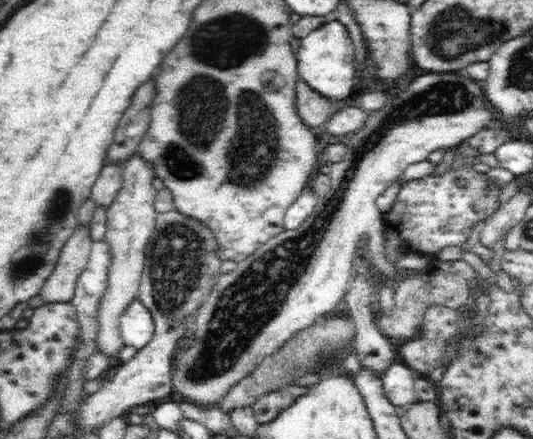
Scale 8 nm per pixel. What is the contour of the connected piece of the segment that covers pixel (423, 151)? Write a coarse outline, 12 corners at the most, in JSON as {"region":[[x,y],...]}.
{"region":[[467,74],[391,89],[345,136],[297,229],[221,274],[174,358],[181,400],[217,406],[341,308],[376,198],[409,165],[492,127]]}

